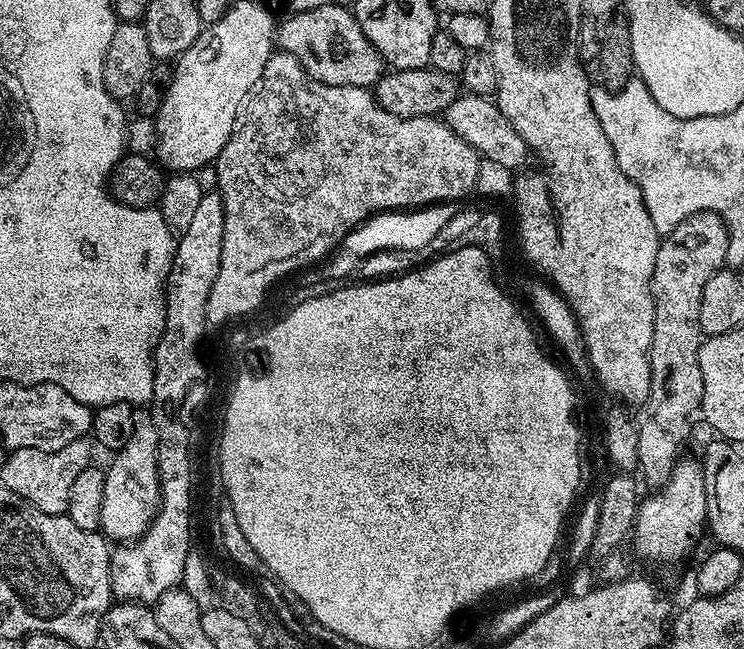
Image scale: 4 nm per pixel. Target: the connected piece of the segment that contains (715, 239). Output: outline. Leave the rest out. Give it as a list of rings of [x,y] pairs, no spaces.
[[[699,212],[683,220],[674,231],[660,241],[658,258],[652,275],[652,301],[654,302],[654,334],[648,351],[650,358],[650,394],[638,415],[638,472],[651,486],[666,483],[672,477],[672,467],[681,459],[684,443],[692,432],[692,415],[700,412],[702,402],[702,370],[698,366],[698,350],[702,333],[698,310],[702,310],[702,290],[715,272],[725,267],[728,259],[728,227],[713,212]]]

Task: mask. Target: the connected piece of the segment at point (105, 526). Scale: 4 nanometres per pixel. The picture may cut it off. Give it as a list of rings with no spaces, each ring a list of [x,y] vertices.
[[[134,407],[134,431],[126,441],[126,446],[115,453],[111,459],[112,465],[107,465],[104,473],[106,494],[102,494],[102,522],[100,527],[103,535],[109,541],[131,542],[138,540],[143,532],[152,525],[152,520],[160,511],[160,429],[153,413],[147,407]]]

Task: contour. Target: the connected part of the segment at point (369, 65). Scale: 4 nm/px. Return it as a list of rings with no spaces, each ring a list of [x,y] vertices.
[[[343,3],[334,6],[318,6],[314,10],[292,12],[285,20],[281,19],[276,26],[275,47],[281,52],[298,58],[298,62],[306,70],[310,78],[330,86],[354,86],[371,89],[386,71],[384,59],[374,50],[370,38],[362,34],[362,26],[358,26],[355,15],[343,8]]]

